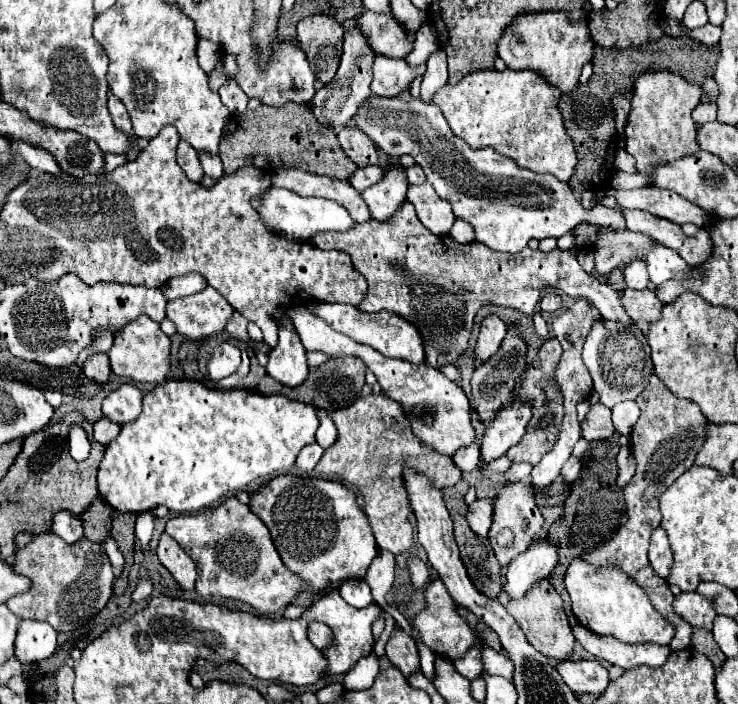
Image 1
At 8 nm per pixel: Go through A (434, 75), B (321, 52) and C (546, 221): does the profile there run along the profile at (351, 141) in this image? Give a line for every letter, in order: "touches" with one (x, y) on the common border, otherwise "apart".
A: apart
B: apart
C: touches (365, 134)

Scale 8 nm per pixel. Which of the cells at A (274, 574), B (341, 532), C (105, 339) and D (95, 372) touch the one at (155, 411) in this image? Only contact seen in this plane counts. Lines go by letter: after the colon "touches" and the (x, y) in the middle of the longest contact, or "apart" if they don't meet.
A: touches (208, 507)
B: touches (271, 479)
C: apart
D: apart

